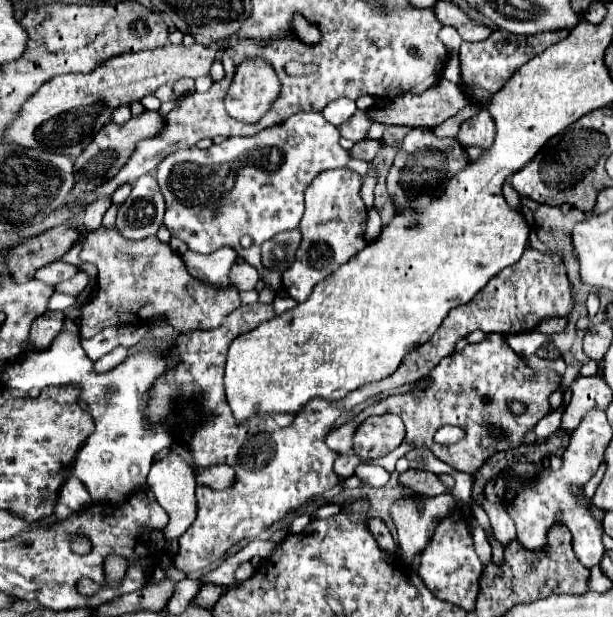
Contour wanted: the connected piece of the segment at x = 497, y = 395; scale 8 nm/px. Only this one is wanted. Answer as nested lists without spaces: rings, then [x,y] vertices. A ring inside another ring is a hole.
[[[493,333],[489,335],[485,341],[477,343],[477,345],[469,345],[465,347],[461,353],[453,353],[447,359],[443,359],[433,371],[431,371],[433,383],[427,391],[409,391],[405,395],[393,395],[387,397],[385,401],[367,407],[365,411],[361,411],[355,419],[343,423],[341,427],[337,427],[335,431],[331,431],[325,437],[327,447],[337,447],[337,451],[341,453],[341,457],[335,463],[335,473],[339,479],[347,479],[351,475],[355,475],[355,467],[359,463],[363,463],[359,457],[353,455],[353,429],[357,429],[357,425],[361,421],[365,421],[371,415],[381,415],[381,413],[395,413],[403,419],[407,433],[403,443],[391,451],[385,457],[375,459],[373,465],[379,465],[383,469],[387,469],[389,473],[395,471],[395,463],[397,459],[401,459],[407,451],[415,449],[415,447],[423,447],[427,445],[441,461],[449,463],[453,469],[463,471],[467,475],[475,475],[477,469],[497,451],[505,451],[505,449],[515,449],[519,445],[525,443],[527,433],[535,427],[535,423],[545,417],[549,413],[549,395],[553,391],[559,389],[561,383],[561,375],[557,375],[557,387],[555,389],[545,389],[545,377],[533,377],[533,369],[523,361],[523,357],[515,355],[507,343],[503,341],[503,335]],[[489,395],[489,403],[483,403],[483,397]],[[507,401],[523,401],[527,403],[527,411],[523,415],[513,415],[507,411]],[[483,423],[493,423],[493,425],[501,425],[507,431],[507,439],[493,439],[489,437],[489,433],[485,433]],[[443,425],[457,425],[465,431],[465,439],[461,439],[459,443],[453,445],[439,445],[433,443],[433,435],[437,429],[441,429]]]

